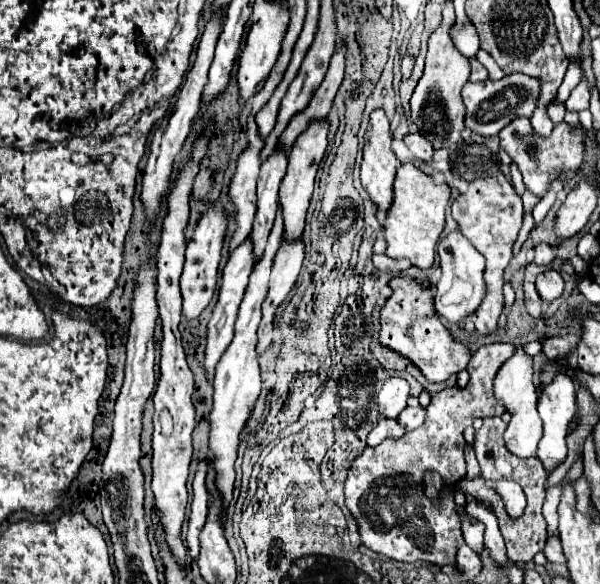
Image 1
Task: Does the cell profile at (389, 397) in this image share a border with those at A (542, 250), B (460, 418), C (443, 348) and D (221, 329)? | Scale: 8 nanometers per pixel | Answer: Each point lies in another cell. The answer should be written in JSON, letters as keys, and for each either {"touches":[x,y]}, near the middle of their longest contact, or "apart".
{"A":"apart","B":"apart","C":"apart","D":"apart"}

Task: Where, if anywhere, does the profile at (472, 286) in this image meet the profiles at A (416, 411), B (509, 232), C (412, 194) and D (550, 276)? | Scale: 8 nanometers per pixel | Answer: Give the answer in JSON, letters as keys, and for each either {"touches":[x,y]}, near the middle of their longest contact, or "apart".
{"A":"apart","B":{"touches":[483,271]},"C":{"touches":[436,249]},"D":"apart"}

